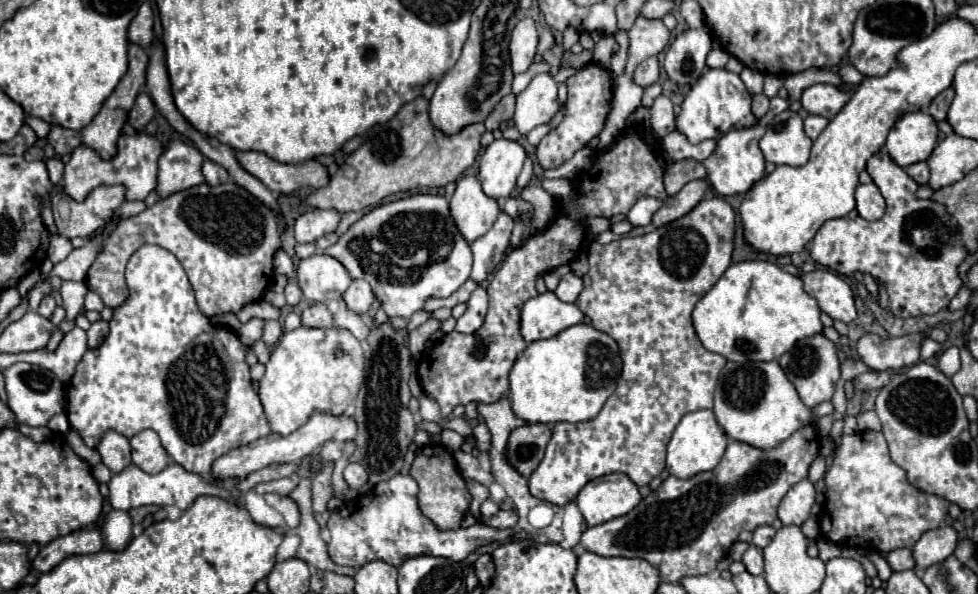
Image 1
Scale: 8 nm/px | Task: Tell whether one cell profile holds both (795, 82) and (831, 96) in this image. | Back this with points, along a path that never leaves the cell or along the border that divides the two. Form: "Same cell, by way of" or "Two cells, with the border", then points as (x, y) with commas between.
Two cells, with the border (799, 100), (799, 97), (801, 96), (801, 91), (804, 91), (808, 86), (812, 86), (812, 84), (824, 83), (838, 86)

